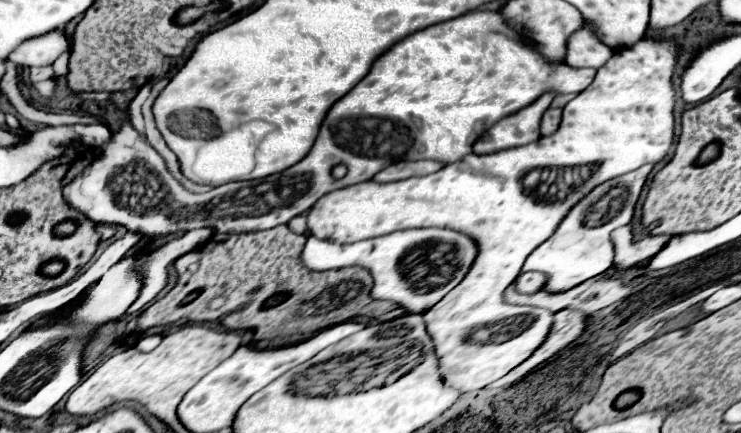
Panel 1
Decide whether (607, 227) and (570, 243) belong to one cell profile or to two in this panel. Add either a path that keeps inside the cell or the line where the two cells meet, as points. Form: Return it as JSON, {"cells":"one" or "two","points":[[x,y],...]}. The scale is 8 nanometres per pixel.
{"cells":"one","points":[[588,240]]}

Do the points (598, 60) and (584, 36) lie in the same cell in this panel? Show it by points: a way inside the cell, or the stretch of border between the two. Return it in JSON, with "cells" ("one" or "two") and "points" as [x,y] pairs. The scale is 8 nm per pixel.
{"cells":"one","points":[[588,54]]}

